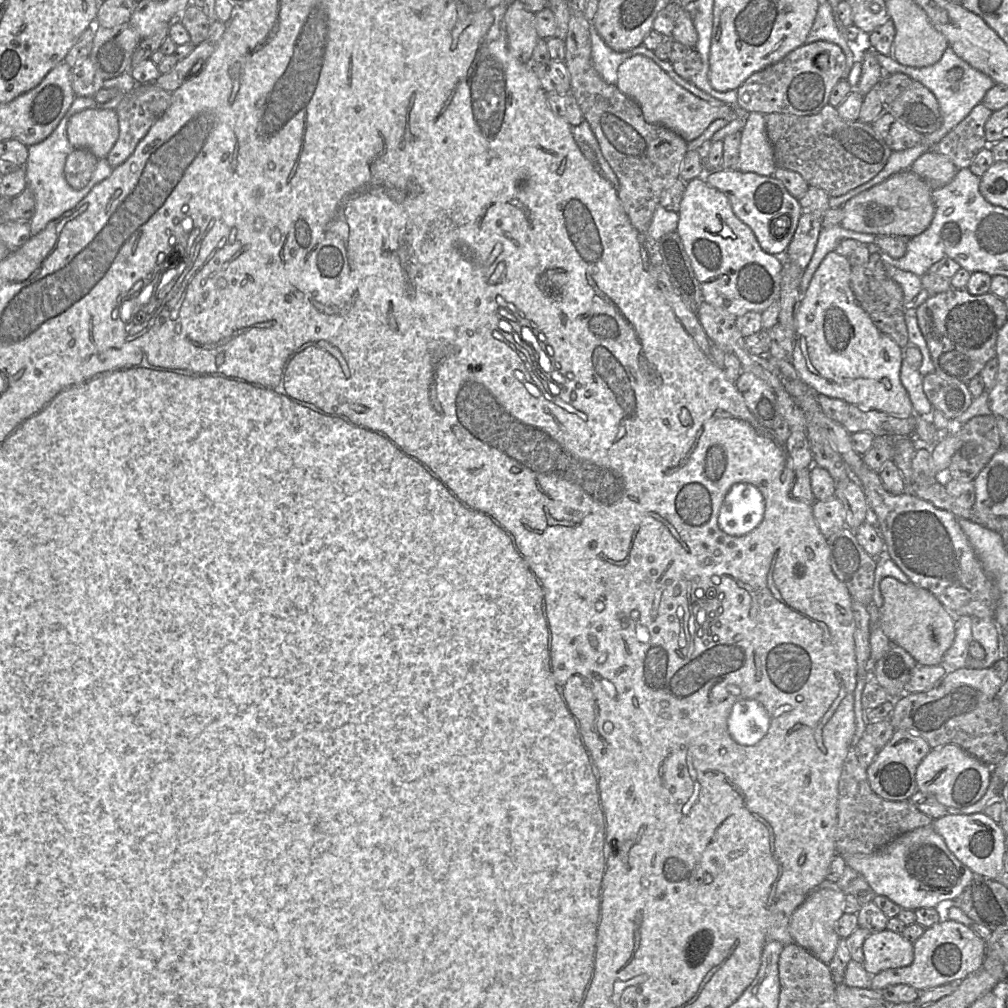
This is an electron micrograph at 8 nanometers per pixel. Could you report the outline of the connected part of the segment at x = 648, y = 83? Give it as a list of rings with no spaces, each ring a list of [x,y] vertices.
[[[643,55],[626,59],[619,66],[617,75],[617,88],[640,106],[648,123],[664,126],[680,135],[686,142],[698,138],[716,119],[732,121],[747,114],[734,106],[713,106],[698,98],[679,86],[657,64]]]

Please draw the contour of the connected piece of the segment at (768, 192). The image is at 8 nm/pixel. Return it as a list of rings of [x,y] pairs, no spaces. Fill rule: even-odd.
[[[723,169],[706,171],[704,180],[727,196],[734,214],[751,228],[760,247],[766,253],[778,257],[785,255],[795,231],[779,238],[772,234],[771,223],[783,215],[788,215],[791,208],[795,209],[795,204],[798,203],[797,199],[787,191],[780,180],[773,175],[764,176],[754,172]]]

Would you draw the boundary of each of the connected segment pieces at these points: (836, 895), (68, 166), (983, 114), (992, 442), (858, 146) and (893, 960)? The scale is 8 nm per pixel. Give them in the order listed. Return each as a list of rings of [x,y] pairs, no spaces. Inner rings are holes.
[[[821,888],[811,892],[805,902],[792,914],[789,931],[794,942],[815,955],[823,963],[828,964],[841,940],[836,933],[836,924],[844,914],[846,893],[836,888]]]
[[[74,149],[67,156],[64,166],[64,175],[68,184],[75,190],[84,188],[90,181],[98,160],[87,150]]]
[[[979,103],[931,150],[948,157],[958,169],[969,168],[980,150],[987,147],[985,124],[992,112]]]
[[[996,416],[971,418],[957,428],[956,449],[947,468],[947,476],[960,481],[974,481],[1001,448]]]
[[[830,104],[808,116],[786,113],[763,116],[776,166],[798,172],[809,186],[823,189],[830,197],[844,195],[871,180],[892,153],[871,124],[845,120],[839,116],[837,107]]]
[[[888,929],[871,933],[863,944],[863,952],[863,967],[870,975],[908,966],[914,959],[913,944]]]

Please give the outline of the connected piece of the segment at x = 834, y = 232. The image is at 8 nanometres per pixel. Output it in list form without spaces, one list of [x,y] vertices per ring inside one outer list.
[[[840,224],[834,225],[830,228],[822,228],[817,240],[815,251],[801,277],[799,289],[802,295],[805,294],[813,274],[815,273],[823,258],[829,252],[833,251],[836,247],[836,244],[844,238],[851,238],[859,241],[860,243],[870,244],[875,242],[876,235],[855,232],[842,227]]]

